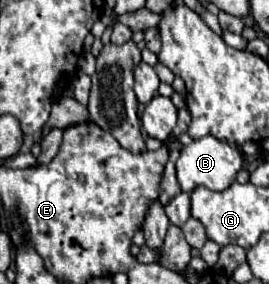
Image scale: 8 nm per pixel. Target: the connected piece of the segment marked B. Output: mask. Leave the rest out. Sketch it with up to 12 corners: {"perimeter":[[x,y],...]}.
{"perimeter":[[213,136],[193,140],[175,164],[183,192],[225,190],[241,152]]}

